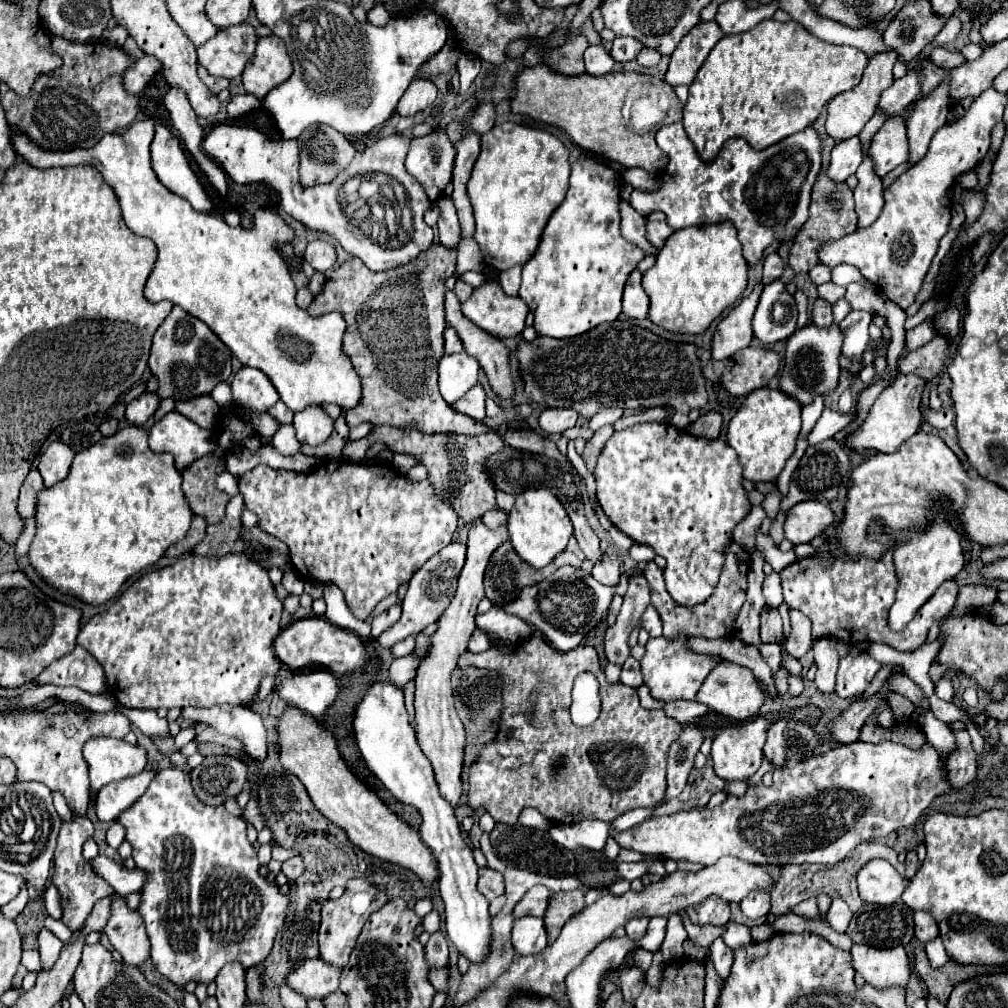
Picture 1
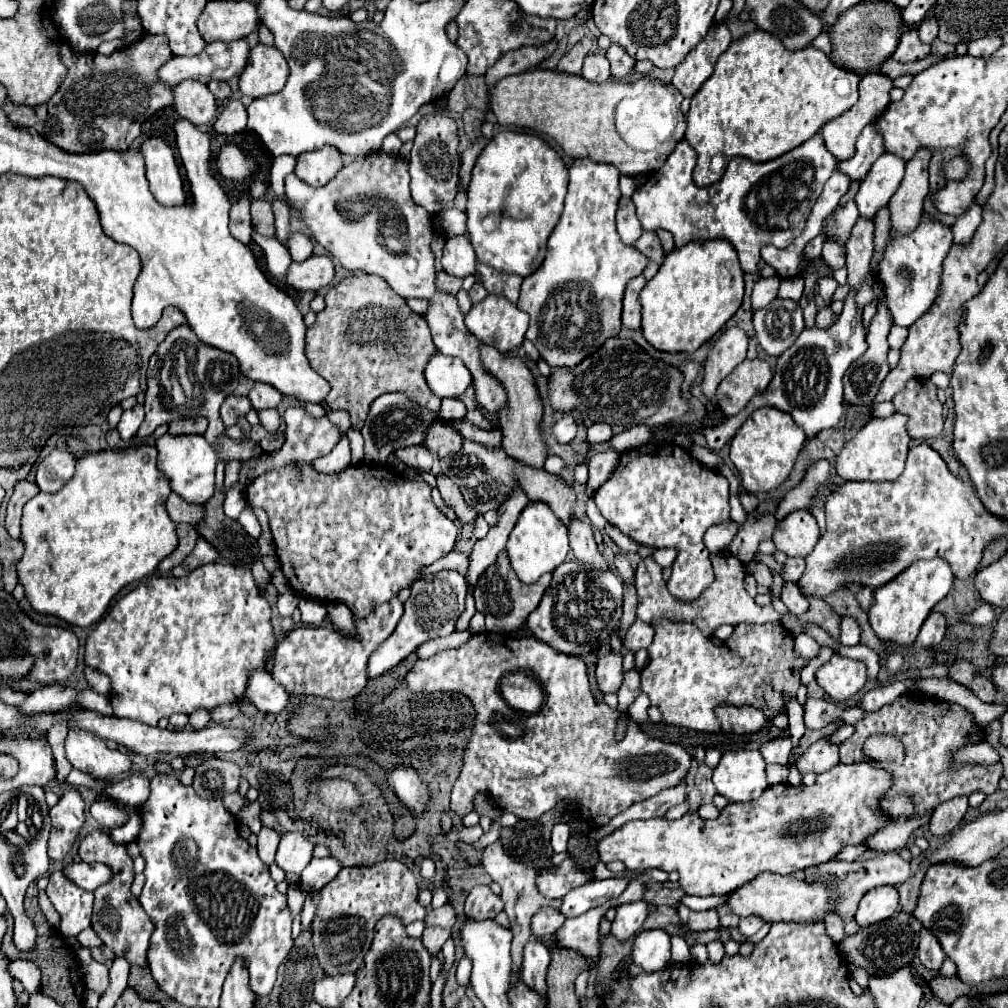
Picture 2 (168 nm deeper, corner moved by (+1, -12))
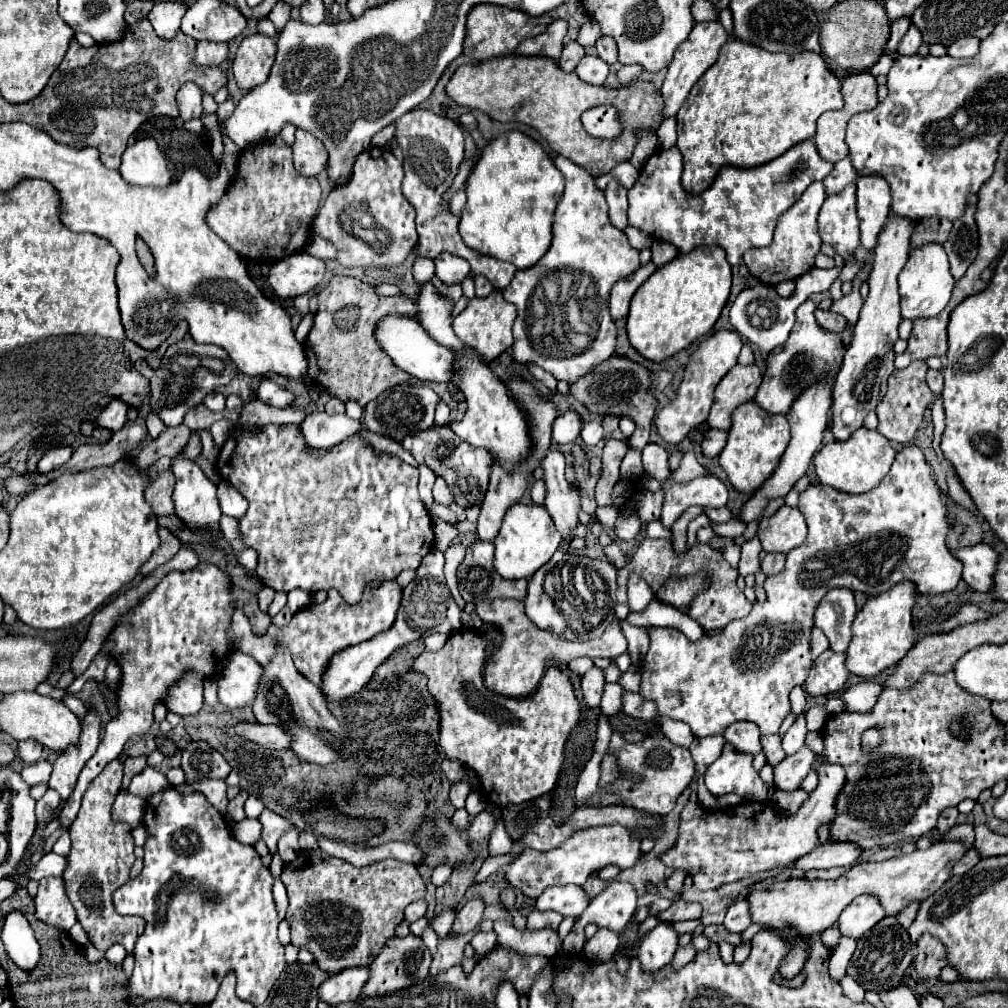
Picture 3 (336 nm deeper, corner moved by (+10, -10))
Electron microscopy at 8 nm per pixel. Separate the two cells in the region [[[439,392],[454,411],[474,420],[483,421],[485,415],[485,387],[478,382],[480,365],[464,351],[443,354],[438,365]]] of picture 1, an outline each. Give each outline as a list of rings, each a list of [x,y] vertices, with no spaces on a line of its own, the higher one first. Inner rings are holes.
[[[464,351],[443,354],[438,365],[439,392],[449,406],[466,395],[478,382],[480,365]]]
[[[477,382],[463,398],[460,398],[459,401],[453,404],[452,409],[472,417],[474,420],[483,421],[486,418],[485,400],[487,397],[485,387]]]

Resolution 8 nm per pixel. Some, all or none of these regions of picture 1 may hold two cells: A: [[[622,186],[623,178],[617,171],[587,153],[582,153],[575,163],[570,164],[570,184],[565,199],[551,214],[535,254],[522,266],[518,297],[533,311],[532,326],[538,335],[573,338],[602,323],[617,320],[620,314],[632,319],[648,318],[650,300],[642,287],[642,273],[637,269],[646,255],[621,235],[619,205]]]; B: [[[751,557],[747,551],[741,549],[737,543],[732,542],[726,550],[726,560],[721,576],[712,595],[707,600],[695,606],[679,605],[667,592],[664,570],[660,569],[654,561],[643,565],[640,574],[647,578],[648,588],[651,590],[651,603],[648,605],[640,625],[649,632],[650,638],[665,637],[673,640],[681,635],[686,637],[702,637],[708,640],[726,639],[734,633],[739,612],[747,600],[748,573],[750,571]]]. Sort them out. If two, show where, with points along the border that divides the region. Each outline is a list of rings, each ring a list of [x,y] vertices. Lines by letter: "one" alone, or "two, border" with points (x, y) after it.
A: two, border (636, 269), (628, 275), (623, 286), (621, 296), (622, 313)
B: two, border (650, 605), (659, 616), (662, 635)

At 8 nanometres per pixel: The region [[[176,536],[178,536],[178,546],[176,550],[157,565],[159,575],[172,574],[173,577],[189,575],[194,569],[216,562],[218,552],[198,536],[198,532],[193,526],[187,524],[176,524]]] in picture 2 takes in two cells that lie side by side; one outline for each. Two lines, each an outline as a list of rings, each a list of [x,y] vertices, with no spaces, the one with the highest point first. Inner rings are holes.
[[[176,524],[175,531],[176,536],[178,536],[178,546],[176,547],[176,550],[171,553],[171,555],[162,559],[160,564],[157,565],[159,575],[171,574],[173,567],[182,563],[182,561],[190,555],[191,549],[194,549],[196,542],[198,542],[198,532],[193,526],[187,524]]]
[[[199,537],[198,542],[191,549],[190,555],[173,567],[171,574],[173,577],[182,577],[189,575],[194,569],[201,567],[201,565],[206,565],[208,563],[216,562],[218,557],[218,552],[214,550],[214,547],[210,545],[209,541],[205,541],[203,537]]]

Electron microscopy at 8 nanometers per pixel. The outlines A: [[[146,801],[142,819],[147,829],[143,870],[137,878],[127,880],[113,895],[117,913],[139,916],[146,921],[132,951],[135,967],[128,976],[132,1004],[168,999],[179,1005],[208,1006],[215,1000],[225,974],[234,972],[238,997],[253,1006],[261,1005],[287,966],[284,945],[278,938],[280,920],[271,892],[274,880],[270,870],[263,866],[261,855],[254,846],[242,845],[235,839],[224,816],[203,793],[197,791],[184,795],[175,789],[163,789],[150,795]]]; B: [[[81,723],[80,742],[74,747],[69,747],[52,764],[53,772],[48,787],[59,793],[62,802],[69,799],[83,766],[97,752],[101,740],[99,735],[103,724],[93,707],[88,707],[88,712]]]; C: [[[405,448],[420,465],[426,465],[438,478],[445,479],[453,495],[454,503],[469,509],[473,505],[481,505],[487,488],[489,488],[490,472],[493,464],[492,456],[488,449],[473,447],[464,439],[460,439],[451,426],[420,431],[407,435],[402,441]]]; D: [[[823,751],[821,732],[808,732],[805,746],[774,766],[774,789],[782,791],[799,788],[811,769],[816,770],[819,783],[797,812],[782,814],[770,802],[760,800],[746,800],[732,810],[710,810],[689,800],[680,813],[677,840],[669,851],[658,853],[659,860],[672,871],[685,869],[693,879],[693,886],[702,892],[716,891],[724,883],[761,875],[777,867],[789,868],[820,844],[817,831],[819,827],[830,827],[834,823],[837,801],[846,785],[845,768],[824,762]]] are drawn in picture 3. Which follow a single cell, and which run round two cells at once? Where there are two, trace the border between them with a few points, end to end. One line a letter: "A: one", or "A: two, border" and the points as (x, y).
A: one
B: one
C: one
D: two, border (805, 746), (808, 746), (815, 754), (815, 768)

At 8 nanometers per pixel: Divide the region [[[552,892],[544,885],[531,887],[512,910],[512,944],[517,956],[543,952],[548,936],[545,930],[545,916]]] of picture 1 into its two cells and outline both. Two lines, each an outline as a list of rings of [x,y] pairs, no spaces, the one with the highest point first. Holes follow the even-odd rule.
[[[535,885],[531,887],[520,899],[512,910],[512,917],[520,919],[525,916],[542,917],[545,916],[548,901],[550,901],[552,892],[544,885]]]
[[[535,916],[514,919],[512,944],[517,956],[543,952],[543,948],[548,944],[544,919]]]

